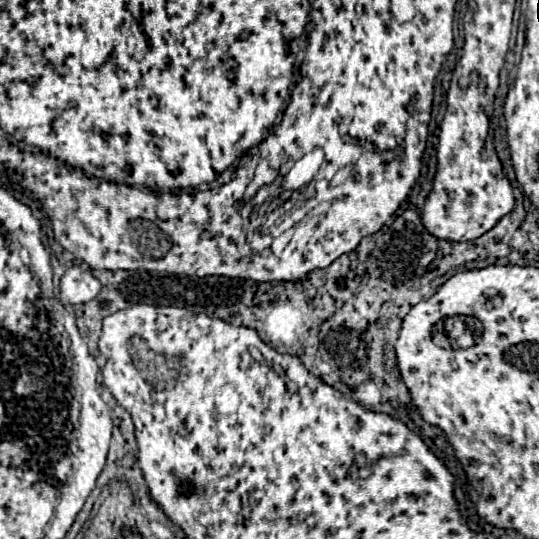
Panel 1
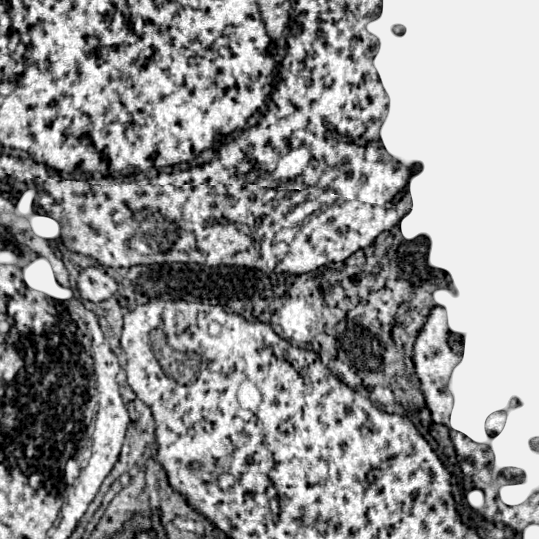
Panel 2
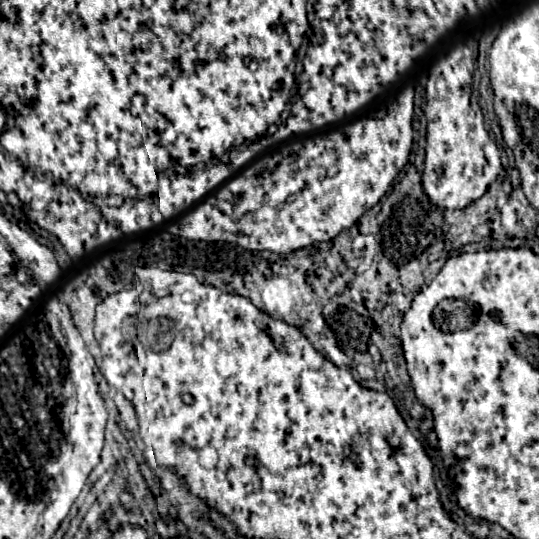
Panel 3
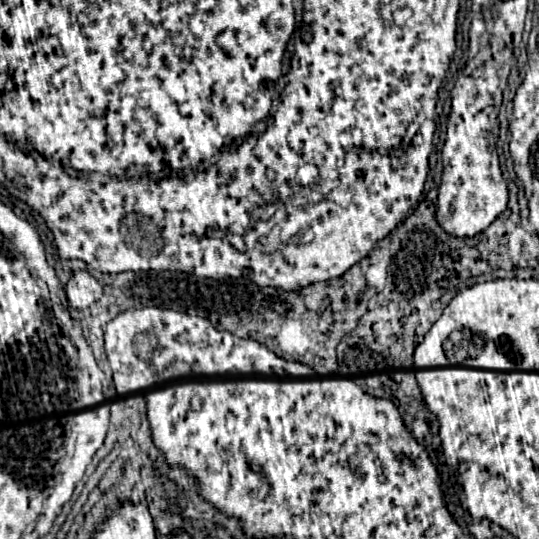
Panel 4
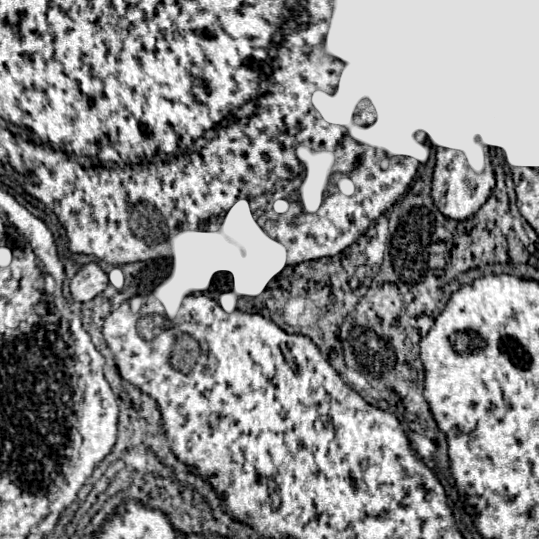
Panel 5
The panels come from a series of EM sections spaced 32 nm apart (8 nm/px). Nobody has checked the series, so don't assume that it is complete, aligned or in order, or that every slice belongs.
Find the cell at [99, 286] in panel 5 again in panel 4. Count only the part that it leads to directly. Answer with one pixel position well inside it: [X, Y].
[84, 290]

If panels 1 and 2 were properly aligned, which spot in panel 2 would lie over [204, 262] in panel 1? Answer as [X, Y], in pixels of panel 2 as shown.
[214, 251]

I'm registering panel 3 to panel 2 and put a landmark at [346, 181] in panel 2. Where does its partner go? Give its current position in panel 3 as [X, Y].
[349, 158]

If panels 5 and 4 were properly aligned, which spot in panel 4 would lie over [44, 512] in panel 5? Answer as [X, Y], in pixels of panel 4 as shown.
[38, 508]

